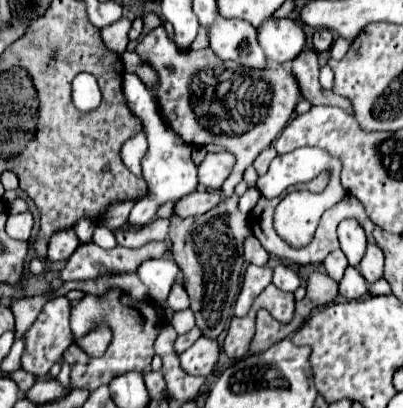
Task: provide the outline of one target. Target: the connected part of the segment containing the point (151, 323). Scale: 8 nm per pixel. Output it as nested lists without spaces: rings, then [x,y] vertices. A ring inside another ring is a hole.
[[[111,288],[103,296],[85,294],[77,304],[71,306],[69,322],[71,322],[75,340],[83,338],[93,328],[95,322],[107,322],[113,330],[113,340],[107,352],[99,358],[87,356],[77,344],[71,344],[63,354],[63,360],[71,366],[71,388],[85,388],[85,390],[95,390],[103,384],[109,384],[119,374],[125,374],[131,370],[143,372],[147,366],[151,366],[151,360],[155,356],[153,344],[161,332],[159,324],[163,324],[163,320],[155,312],[153,300],[147,298],[137,302],[135,298],[131,298],[127,292],[119,288]]]

